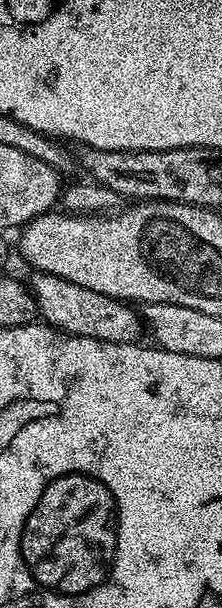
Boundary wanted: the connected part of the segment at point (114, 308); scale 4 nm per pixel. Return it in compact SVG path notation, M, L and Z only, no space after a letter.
M42 274L32 275L27 285L33 292L37 302L38 315L44 325L52 326L63 334L73 334L76 338L93 338L96 342L131 342L136 343L143 332L143 322L133 315L134 310L128 303L119 298L103 296L103 292L91 292L91 288L83 288L79 284L71 284L71 280L63 280L59 276Z

